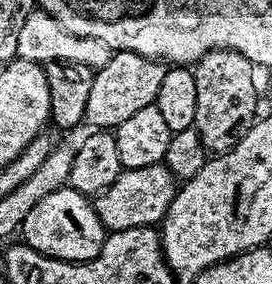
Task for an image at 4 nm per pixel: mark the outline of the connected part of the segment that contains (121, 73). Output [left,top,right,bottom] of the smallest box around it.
[85,51,166,130]

